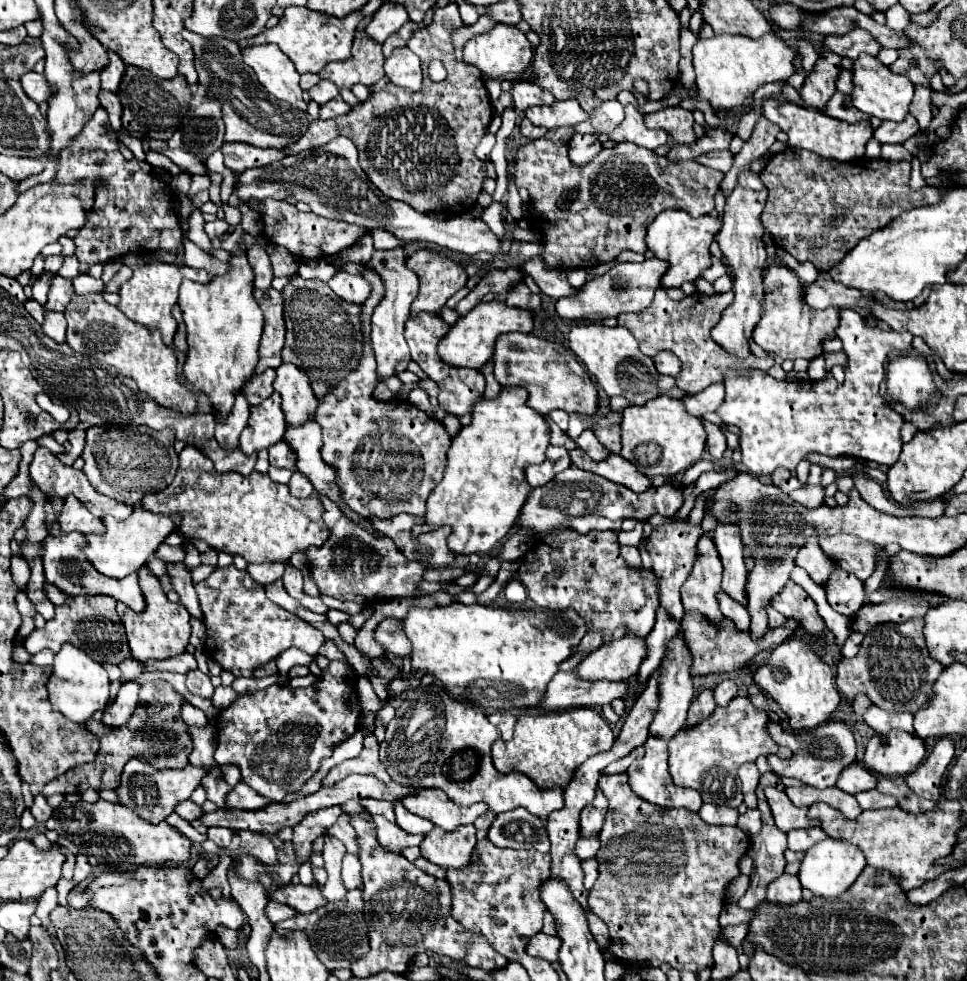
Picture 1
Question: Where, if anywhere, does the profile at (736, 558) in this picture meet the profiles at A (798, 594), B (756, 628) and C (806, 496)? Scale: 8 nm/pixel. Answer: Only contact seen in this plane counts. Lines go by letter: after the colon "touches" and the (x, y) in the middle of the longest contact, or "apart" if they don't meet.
A: apart
B: touches (744, 589)
C: apart

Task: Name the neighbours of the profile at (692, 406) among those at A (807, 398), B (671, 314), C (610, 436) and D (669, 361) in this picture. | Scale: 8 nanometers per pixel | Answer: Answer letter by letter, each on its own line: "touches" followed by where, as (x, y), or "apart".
A: touches (722, 396)
B: touches (707, 387)
C: apart
D: apart

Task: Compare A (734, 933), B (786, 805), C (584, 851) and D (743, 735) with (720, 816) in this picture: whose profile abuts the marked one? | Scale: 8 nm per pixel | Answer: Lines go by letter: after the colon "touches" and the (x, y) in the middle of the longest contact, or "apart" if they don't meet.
A: apart
B: apart
C: apart
D: touches (719, 805)

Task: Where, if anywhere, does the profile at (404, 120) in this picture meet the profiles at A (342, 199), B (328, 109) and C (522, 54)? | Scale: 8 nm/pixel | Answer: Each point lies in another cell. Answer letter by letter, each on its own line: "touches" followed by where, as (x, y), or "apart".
A: touches (318, 146)
B: touches (335, 116)
C: touches (475, 69)

